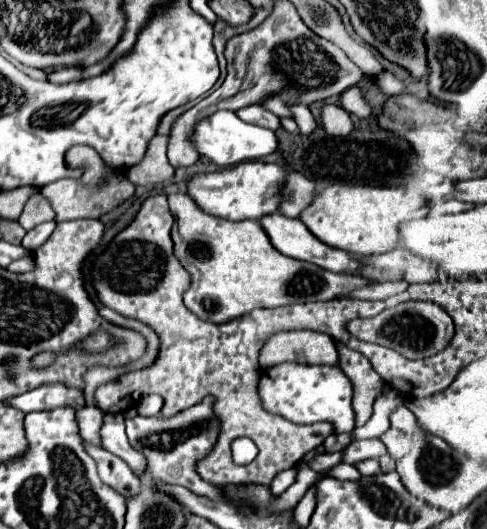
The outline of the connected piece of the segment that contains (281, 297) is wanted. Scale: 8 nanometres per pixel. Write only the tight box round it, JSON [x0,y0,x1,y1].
[169,196,373,322]

